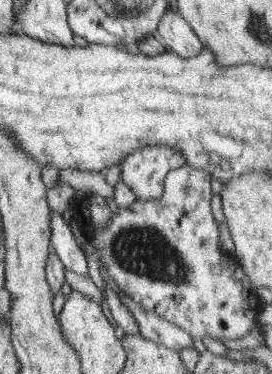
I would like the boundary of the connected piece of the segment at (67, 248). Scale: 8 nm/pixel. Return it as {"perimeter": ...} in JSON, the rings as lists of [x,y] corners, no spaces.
{"perimeter":[[[52,210],[52,246],[56,248],[55,253],[66,269],[88,275],[88,261],[72,235],[70,225],[62,218],[62,215]]]}

